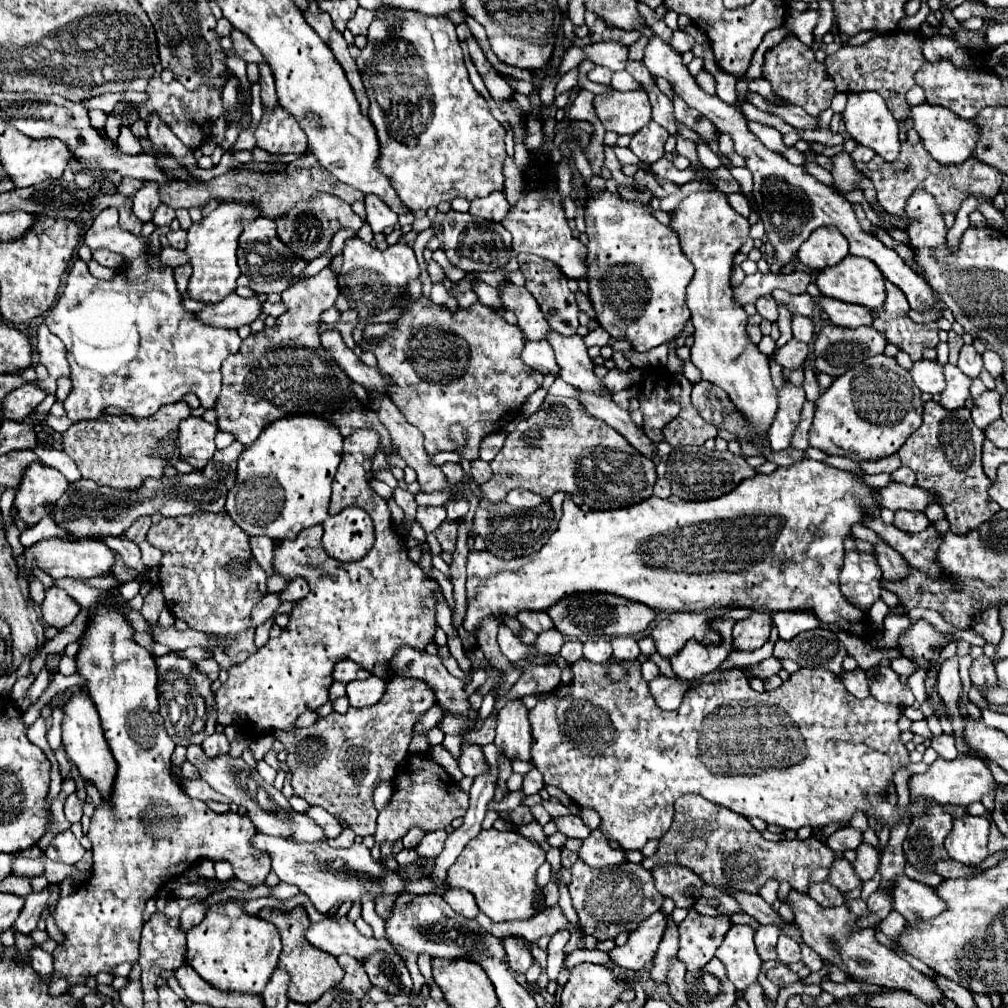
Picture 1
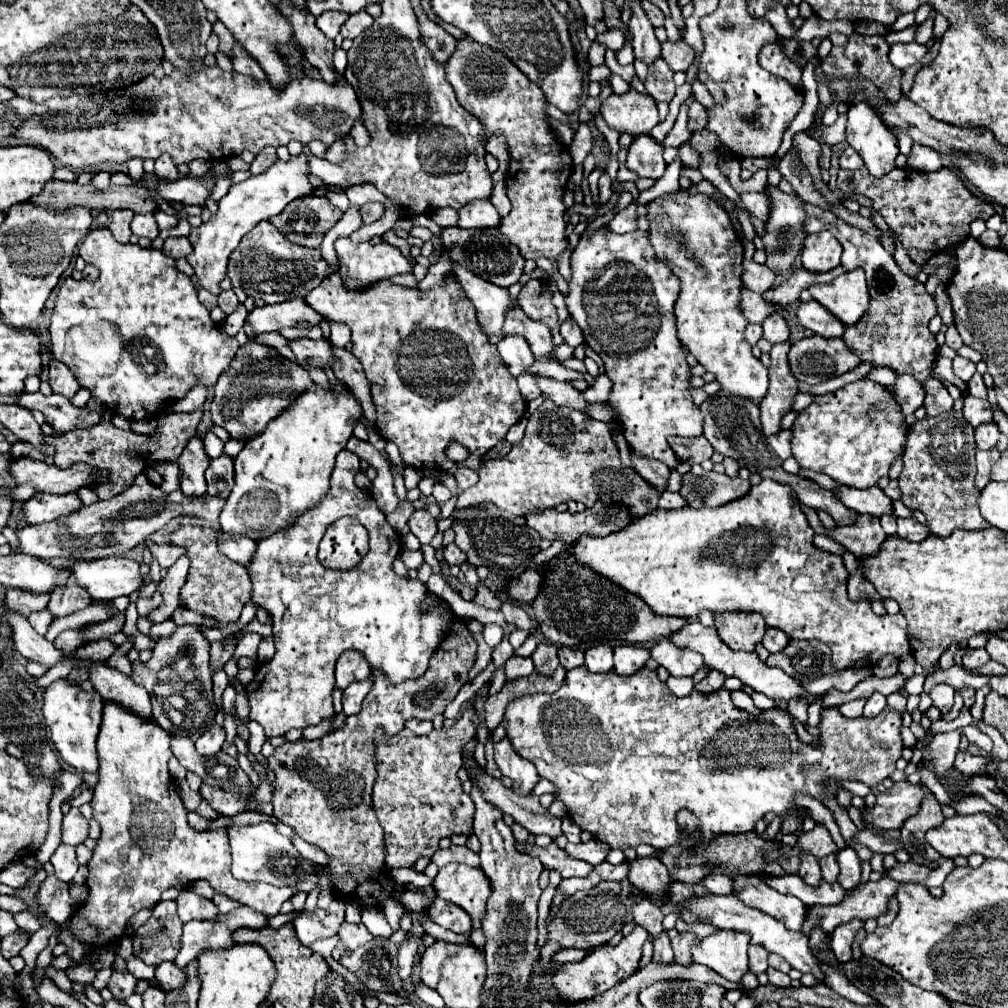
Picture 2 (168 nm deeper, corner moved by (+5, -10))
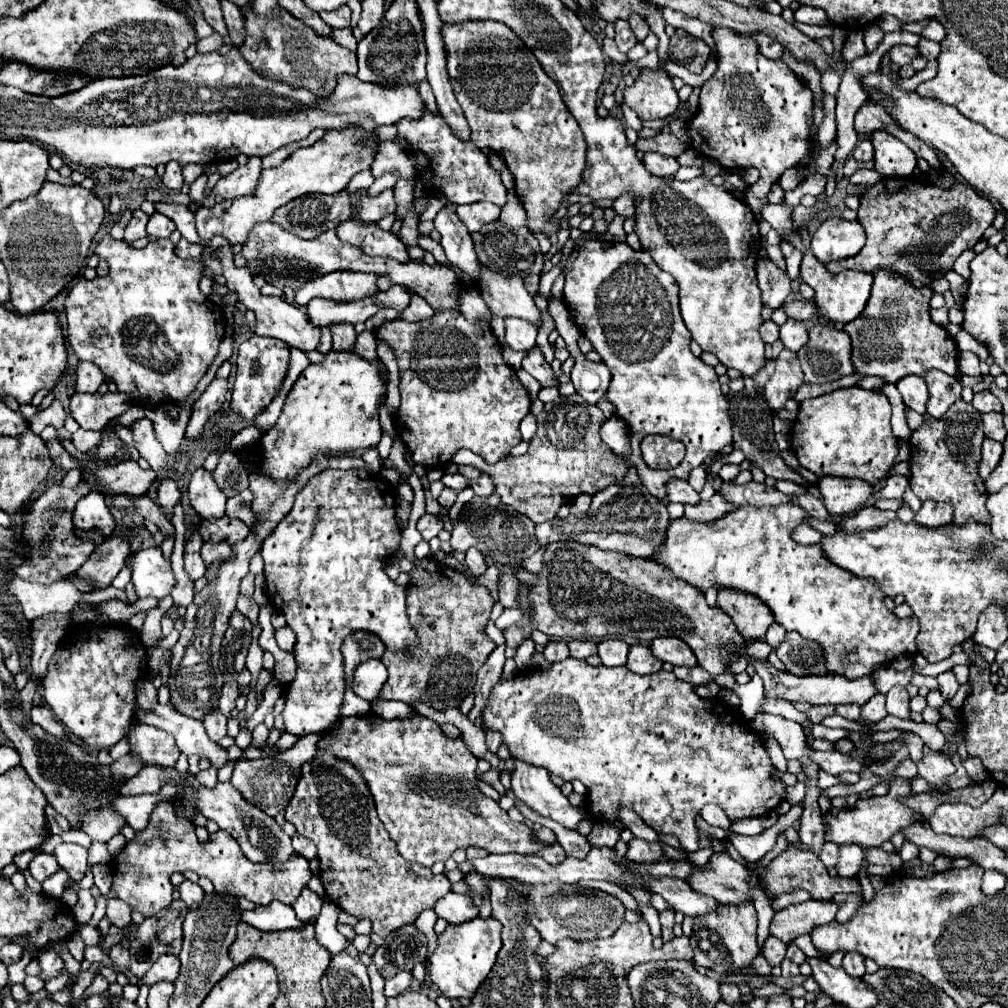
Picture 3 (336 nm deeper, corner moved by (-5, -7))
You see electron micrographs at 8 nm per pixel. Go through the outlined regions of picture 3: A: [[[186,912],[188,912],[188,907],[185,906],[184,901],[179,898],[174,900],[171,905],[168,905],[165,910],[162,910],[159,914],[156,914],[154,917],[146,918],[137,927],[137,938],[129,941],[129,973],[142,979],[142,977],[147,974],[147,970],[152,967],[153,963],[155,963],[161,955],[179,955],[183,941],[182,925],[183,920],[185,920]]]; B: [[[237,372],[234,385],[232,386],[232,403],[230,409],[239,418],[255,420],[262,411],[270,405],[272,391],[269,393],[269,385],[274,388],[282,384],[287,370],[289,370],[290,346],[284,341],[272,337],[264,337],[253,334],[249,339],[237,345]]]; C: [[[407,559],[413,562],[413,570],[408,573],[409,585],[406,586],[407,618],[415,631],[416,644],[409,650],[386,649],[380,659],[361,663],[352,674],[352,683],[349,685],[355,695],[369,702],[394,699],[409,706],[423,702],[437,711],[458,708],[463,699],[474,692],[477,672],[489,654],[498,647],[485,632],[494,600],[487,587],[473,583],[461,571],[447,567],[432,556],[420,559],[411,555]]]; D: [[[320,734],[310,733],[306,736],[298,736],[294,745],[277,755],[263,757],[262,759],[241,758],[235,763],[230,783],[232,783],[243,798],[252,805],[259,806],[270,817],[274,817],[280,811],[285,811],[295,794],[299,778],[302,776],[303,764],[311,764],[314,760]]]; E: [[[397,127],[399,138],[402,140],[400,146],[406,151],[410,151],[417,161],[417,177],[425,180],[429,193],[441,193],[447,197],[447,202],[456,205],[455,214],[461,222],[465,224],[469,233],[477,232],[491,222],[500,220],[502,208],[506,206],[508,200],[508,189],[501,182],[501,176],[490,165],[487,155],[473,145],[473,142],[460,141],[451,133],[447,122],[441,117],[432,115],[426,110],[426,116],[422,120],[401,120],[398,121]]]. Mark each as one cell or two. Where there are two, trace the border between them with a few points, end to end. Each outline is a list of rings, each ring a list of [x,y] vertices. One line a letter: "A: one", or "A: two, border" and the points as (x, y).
A: one
B: one
C: two, border (380, 659), (387, 670), (387, 677), (377, 699)
D: one
E: two, border (456, 206), (479, 200), (489, 200), (501, 208)

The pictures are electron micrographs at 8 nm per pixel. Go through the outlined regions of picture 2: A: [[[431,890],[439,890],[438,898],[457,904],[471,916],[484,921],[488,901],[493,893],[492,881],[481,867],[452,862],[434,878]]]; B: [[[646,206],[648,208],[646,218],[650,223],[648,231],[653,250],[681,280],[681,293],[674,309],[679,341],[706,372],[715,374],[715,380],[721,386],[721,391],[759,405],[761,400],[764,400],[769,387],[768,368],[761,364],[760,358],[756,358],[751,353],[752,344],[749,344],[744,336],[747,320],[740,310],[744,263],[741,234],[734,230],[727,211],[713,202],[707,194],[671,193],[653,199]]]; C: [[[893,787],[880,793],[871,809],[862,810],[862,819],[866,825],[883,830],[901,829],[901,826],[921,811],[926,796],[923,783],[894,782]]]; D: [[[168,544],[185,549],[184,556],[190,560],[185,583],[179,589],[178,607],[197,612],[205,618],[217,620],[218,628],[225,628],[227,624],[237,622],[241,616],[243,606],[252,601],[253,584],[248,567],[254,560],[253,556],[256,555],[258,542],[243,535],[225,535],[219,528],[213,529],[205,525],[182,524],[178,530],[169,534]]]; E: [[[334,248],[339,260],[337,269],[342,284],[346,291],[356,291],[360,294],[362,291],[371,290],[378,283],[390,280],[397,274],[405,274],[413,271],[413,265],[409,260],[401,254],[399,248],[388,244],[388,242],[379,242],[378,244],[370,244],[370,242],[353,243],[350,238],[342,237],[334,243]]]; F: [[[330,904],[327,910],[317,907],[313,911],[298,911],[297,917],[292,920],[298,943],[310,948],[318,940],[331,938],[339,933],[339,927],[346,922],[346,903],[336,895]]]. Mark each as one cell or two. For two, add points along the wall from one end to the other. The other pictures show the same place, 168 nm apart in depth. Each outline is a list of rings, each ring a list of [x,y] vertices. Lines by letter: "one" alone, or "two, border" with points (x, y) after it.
A: one
B: one
C: one
D: two, border (221, 531), (218, 539), (220, 550), (236, 563), (241, 563), (247, 567)
E: one
F: one

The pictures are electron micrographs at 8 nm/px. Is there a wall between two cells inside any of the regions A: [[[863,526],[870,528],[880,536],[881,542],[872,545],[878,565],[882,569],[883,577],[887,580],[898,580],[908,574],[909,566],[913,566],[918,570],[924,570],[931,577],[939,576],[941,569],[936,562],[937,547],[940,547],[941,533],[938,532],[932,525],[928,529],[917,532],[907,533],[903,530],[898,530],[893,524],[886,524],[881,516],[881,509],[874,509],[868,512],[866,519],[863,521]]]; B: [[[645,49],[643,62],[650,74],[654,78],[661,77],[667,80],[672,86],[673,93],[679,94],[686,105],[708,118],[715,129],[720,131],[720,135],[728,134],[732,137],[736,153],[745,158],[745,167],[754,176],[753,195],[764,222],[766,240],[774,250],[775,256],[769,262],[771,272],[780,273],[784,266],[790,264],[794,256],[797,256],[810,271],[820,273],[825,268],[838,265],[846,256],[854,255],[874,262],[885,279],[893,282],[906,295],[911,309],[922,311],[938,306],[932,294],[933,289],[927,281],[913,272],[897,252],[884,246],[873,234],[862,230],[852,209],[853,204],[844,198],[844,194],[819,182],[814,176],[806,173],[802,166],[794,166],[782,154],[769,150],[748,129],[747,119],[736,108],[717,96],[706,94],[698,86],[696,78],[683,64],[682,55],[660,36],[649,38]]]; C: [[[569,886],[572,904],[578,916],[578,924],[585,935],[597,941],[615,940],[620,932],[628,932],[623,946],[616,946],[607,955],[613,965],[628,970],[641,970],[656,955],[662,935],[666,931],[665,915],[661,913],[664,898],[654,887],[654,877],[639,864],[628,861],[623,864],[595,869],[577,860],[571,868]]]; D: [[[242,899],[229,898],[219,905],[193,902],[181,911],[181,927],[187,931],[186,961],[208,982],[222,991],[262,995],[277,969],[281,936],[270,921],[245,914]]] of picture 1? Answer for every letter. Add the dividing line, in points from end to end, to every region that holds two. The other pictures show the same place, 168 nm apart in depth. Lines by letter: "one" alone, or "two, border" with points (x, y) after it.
A: two, border (881, 541), (885, 541), (895, 549), (909, 565)
B: two, border (849, 254), (844, 236), (836, 227), (830, 225), (817, 227), (799, 246), (797, 255)
C: two, border (660, 911), (651, 913), (629, 933)
D: two, border (211, 906), (206, 911), (205, 916), (187, 931)

